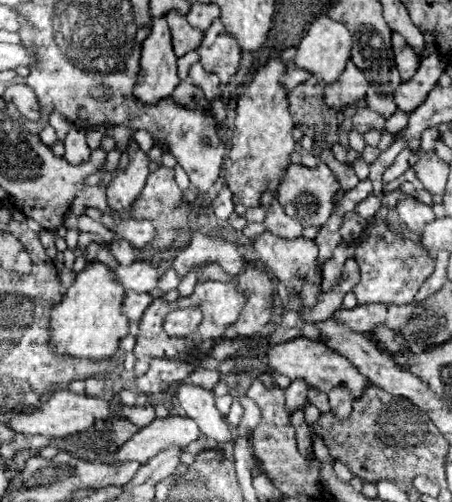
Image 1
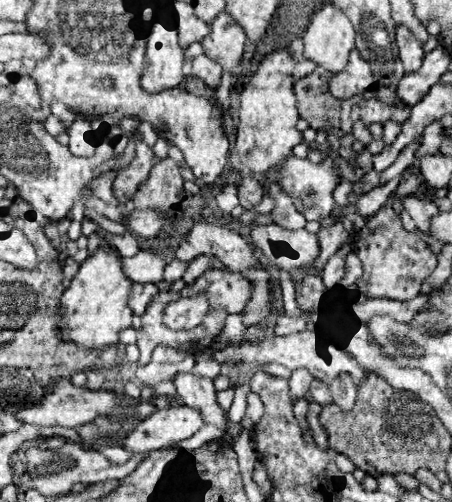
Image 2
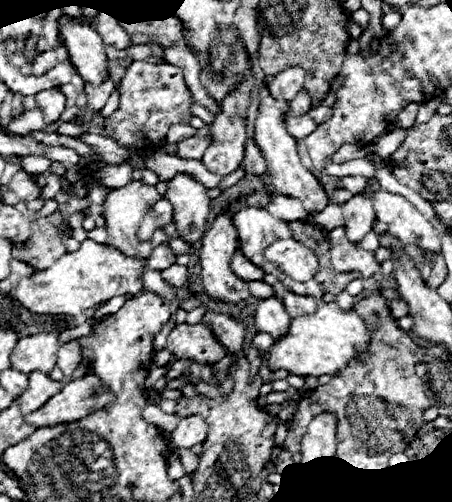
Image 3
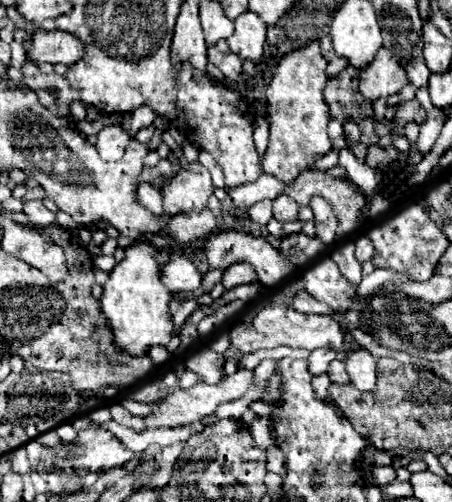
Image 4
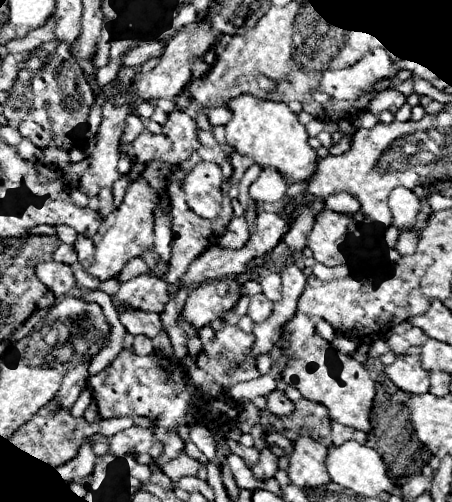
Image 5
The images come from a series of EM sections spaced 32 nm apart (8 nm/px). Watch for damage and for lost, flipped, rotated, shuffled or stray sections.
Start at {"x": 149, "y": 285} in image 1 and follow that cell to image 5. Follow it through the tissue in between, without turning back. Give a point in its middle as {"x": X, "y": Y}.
{"x": 269, "y": 186}

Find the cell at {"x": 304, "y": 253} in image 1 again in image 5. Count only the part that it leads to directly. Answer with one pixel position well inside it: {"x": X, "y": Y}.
{"x": 209, "y": 301}

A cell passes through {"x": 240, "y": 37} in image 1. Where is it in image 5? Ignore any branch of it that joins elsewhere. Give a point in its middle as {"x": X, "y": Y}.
{"x": 442, "y": 425}

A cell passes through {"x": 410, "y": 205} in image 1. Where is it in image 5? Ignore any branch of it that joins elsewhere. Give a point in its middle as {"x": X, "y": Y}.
{"x": 138, "y": 439}

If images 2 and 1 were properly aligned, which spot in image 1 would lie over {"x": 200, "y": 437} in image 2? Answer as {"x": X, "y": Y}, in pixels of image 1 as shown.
{"x": 197, "y": 444}

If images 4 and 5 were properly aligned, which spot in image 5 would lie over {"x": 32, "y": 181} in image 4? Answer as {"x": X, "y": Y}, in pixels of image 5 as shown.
{"x": 416, "y": 115}

